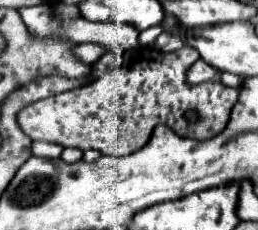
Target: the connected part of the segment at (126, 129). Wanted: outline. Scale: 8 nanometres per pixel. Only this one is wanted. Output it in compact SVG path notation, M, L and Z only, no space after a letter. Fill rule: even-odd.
M181 47L173 53L161 53L155 49L133 51L123 67L111 69L89 85L27 105L17 115L17 121L33 141L59 143L63 147L77 147L81 151L95 149L113 157L139 151L149 141L153 127L159 123L173 127L173 131L179 135L207 139L227 125L231 107L237 99L237 89L227 87L217 79L189 85L185 75L197 59L199 53L191 47ZM173 99L175 111L171 111ZM187 111L195 111L197 119L189 121L185 117Z

